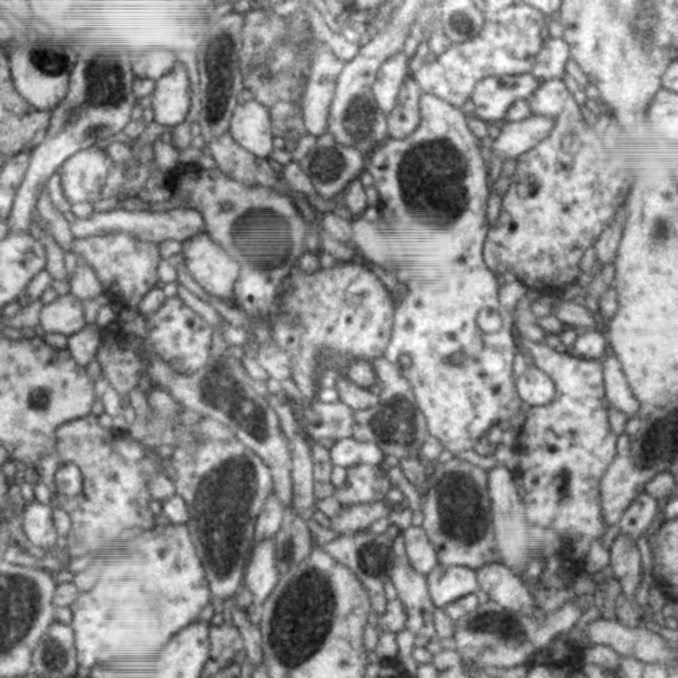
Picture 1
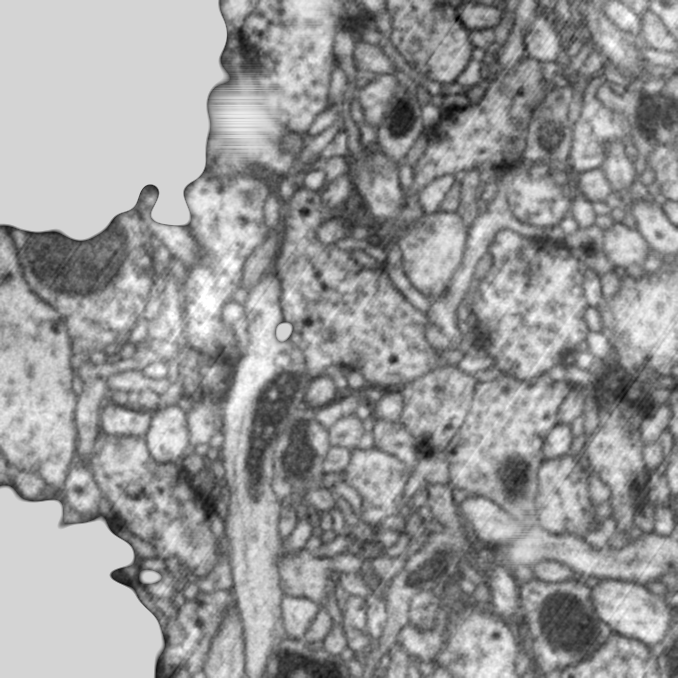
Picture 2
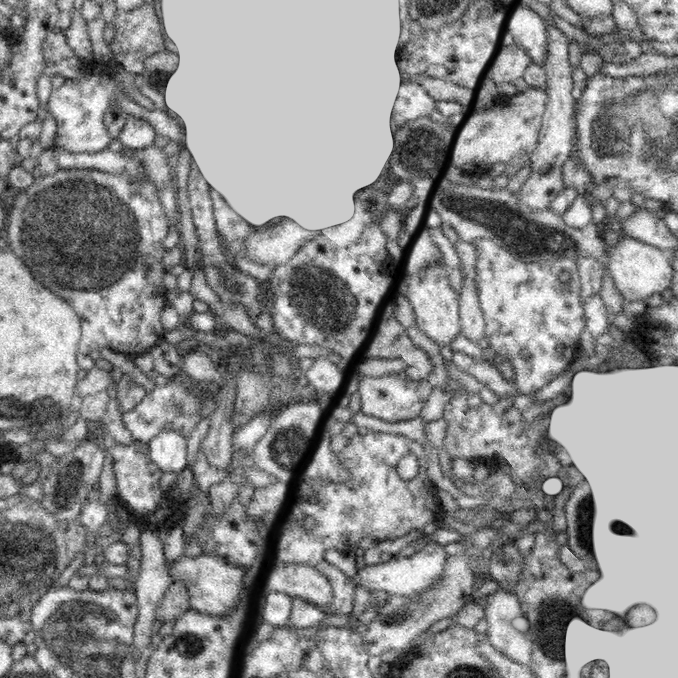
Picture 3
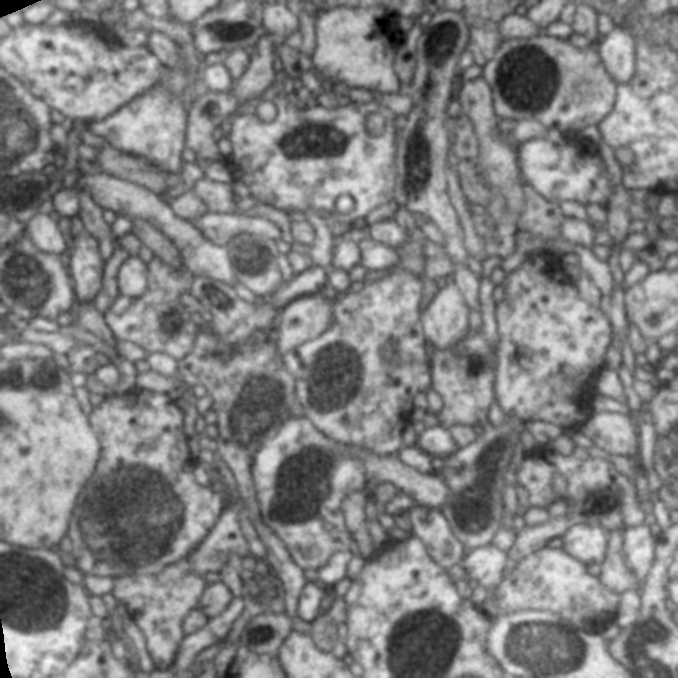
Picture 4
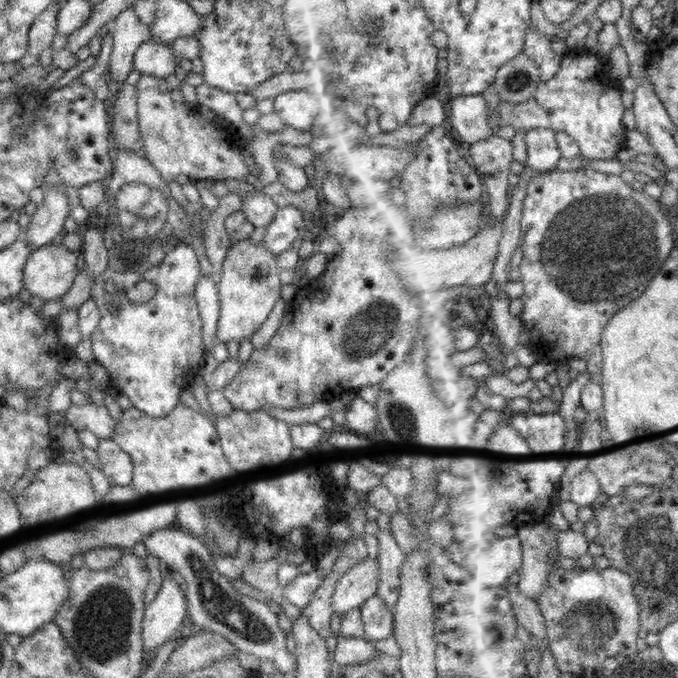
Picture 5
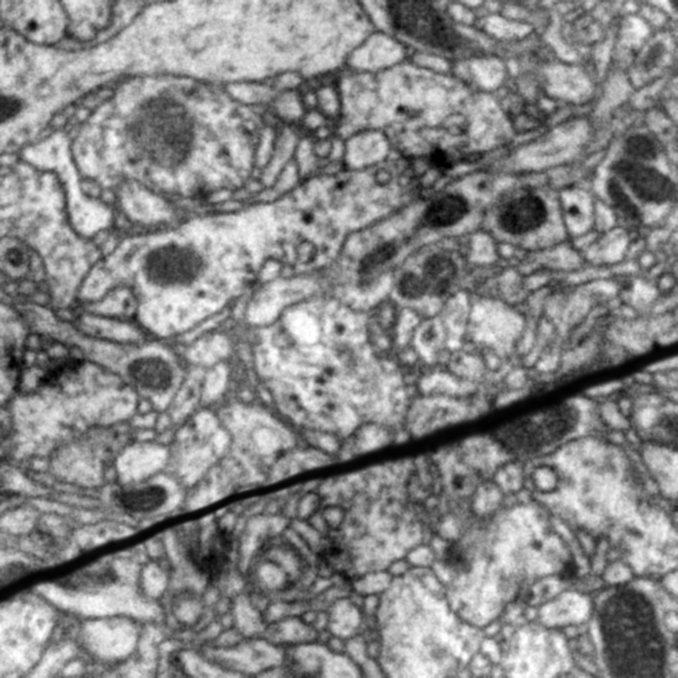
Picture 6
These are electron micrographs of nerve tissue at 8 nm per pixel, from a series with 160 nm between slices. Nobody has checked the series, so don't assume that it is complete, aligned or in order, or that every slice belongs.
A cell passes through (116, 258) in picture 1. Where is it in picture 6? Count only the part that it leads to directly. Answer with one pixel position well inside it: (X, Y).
(261, 529)

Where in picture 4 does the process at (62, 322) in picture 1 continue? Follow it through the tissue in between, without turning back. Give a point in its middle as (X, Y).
(654, 305)

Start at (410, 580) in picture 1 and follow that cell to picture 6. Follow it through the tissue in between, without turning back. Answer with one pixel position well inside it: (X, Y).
(612, 246)

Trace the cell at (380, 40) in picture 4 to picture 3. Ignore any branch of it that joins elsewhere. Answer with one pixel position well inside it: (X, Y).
(409, 577)

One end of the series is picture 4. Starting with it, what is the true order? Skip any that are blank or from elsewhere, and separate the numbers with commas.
4, 3, 5, 2, 6, 1

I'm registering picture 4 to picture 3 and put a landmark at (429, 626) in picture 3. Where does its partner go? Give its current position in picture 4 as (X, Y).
(337, 18)

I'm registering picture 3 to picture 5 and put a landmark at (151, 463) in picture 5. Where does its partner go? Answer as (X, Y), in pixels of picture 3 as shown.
(529, 440)

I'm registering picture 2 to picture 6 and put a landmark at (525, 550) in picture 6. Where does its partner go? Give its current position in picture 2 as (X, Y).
(614, 435)

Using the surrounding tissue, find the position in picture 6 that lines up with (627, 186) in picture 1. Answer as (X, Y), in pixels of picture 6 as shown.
(162, 69)

